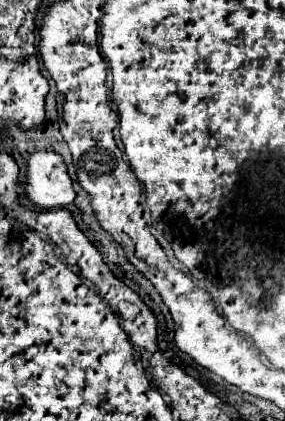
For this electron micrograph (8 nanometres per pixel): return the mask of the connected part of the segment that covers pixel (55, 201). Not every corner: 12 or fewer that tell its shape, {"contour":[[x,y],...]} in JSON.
{"contour":[[55,151],[28,161],[26,194],[42,208],[74,202],[66,164]]}

